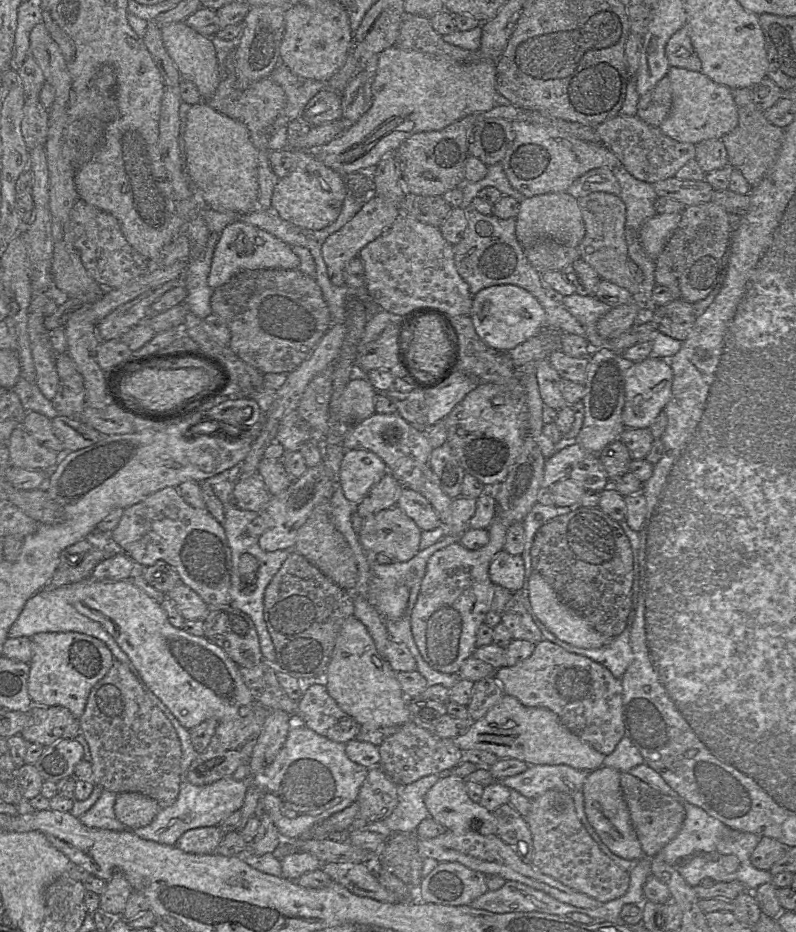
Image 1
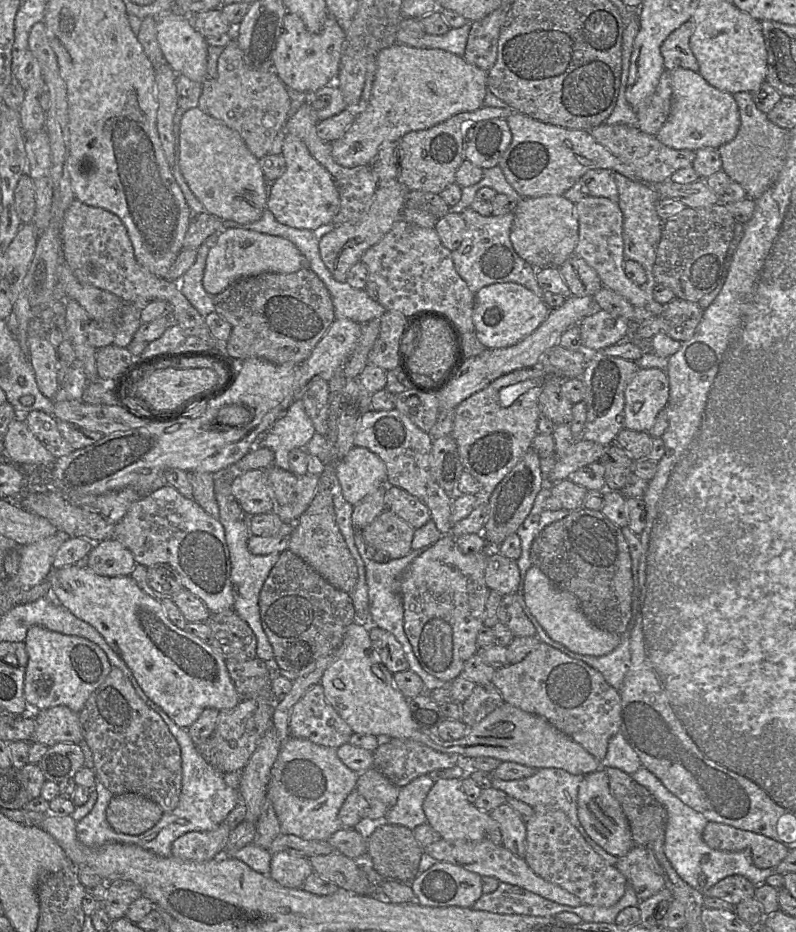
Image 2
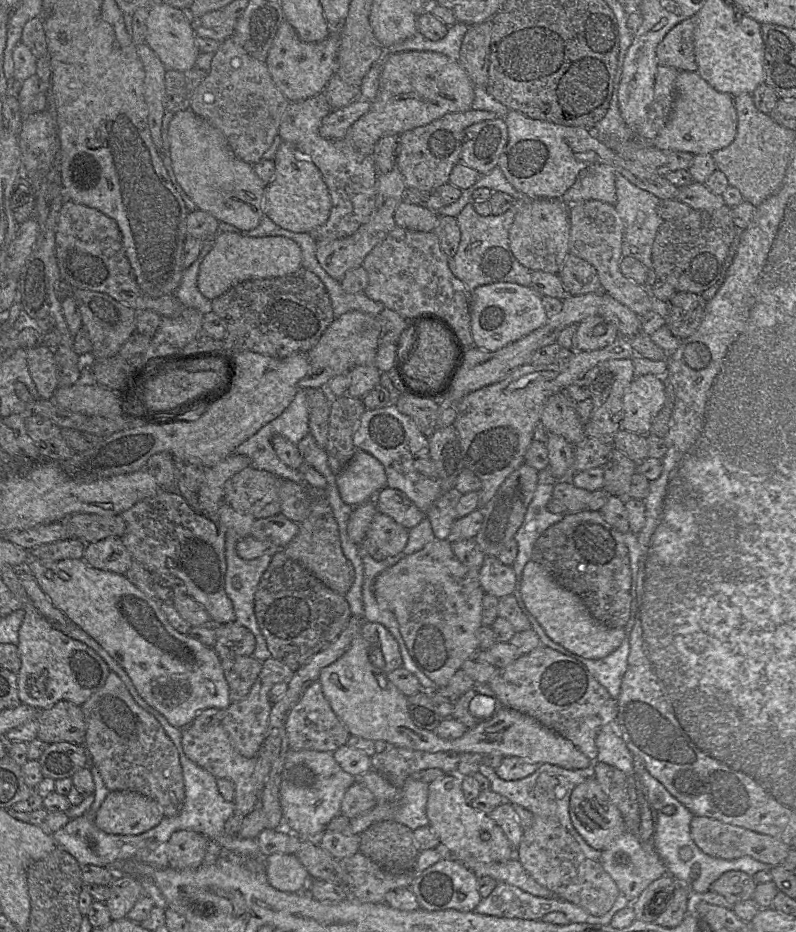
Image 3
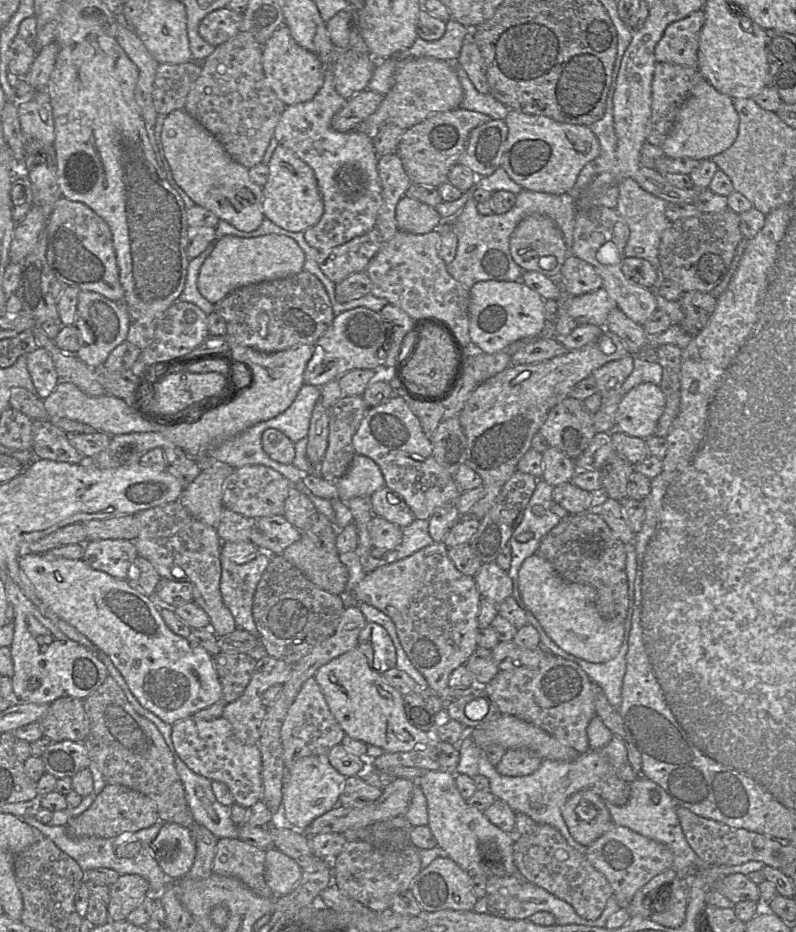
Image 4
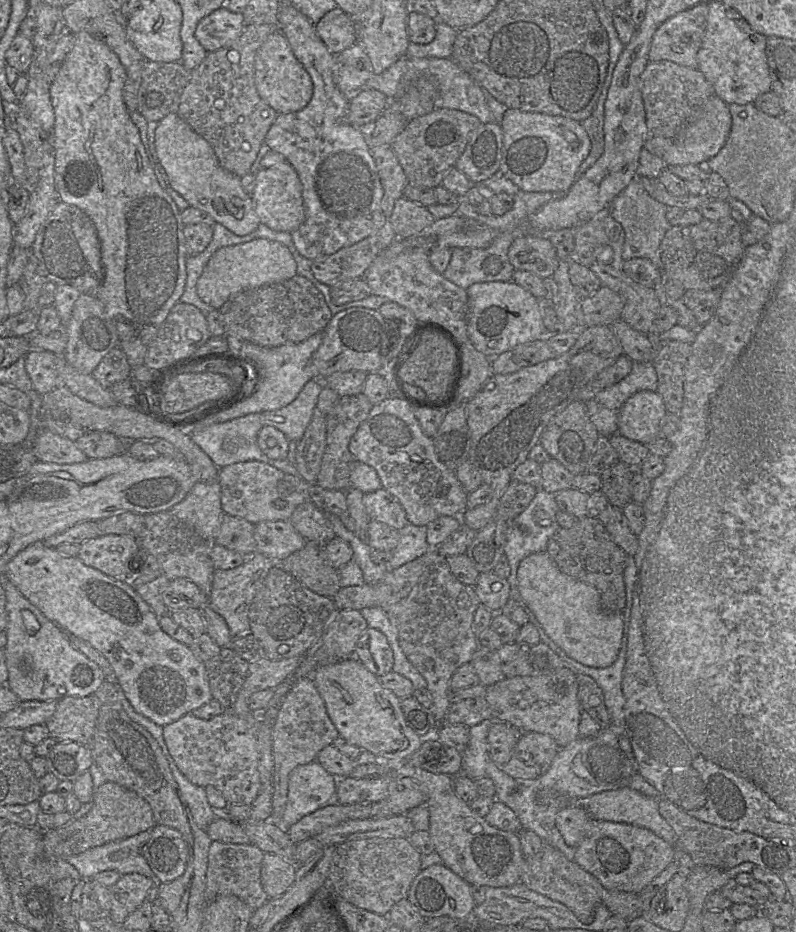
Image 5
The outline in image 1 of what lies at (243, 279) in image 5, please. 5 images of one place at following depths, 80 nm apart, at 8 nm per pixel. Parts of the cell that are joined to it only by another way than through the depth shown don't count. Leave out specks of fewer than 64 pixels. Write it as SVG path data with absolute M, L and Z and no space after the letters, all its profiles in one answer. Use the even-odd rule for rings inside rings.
M234 221L228 224L220 234L213 253L207 283L215 290L243 270L294 270L298 269L298 266L299 257L292 251L288 244L253 225L243 221Z

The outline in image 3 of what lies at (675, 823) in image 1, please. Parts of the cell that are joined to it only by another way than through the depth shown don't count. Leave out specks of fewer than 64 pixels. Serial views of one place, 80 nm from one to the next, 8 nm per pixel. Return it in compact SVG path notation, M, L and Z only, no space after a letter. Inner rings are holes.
M599 761L593 763L593 777L621 812L627 831L638 838L641 819L637 777Z

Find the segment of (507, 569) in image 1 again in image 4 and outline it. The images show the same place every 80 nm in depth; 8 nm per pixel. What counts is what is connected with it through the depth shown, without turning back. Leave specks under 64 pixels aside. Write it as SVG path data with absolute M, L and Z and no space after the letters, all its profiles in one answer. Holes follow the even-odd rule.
M495 562L483 563L474 576L477 588L484 598L495 604L512 596L513 582L508 572Z

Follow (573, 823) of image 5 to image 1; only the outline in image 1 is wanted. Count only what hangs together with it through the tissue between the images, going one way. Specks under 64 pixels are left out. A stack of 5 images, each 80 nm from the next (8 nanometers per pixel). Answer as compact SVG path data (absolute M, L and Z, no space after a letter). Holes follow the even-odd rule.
M603 766L591 772L583 785L584 810L589 823L613 854L625 860L638 861L644 853L621 791L620 775L618 770Z

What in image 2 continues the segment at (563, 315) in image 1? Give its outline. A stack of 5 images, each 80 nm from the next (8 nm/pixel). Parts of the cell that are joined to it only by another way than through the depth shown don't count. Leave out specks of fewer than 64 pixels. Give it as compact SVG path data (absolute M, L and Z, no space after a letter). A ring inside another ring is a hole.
M468 207L461 215L465 221L464 237L459 247L452 252L452 260L455 270L469 289L476 293L484 286L513 282L521 284L543 299L544 291L536 279L537 269L523 260L511 243L514 212L502 216L482 216L472 207Z

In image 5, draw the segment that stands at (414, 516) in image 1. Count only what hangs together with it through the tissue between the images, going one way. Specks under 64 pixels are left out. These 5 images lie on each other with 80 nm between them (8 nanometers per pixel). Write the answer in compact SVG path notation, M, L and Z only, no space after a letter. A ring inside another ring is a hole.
M384 488L364 494L363 504L371 520L385 523L397 530L408 524L403 506Z

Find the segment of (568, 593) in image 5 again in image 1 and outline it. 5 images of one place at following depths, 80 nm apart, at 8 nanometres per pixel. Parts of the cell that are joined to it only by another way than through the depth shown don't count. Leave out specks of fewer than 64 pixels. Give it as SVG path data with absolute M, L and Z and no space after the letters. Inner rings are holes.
M533 570L528 580L529 599L534 614L558 639L579 647L587 649L598 649L608 645L615 638L606 638L594 630L578 613L567 607L560 599L554 589Z

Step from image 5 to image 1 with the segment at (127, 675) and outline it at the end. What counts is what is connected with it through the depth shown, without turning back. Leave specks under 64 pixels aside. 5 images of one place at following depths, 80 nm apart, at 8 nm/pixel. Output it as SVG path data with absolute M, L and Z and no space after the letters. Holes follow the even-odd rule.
M87 578L65 586L65 598L82 615L99 623L127 654L138 672L138 680L145 684L173 713L180 724L190 730L206 719L231 720L255 703L243 681L240 667L226 652L205 636L195 636L174 627L161 604L137 587L131 579L97 581Z

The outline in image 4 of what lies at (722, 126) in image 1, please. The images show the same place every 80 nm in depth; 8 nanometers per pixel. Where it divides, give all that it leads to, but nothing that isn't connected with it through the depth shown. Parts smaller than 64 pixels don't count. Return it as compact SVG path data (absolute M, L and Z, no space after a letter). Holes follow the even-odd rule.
M707 80L696 85L681 107L673 128L660 146L664 156L697 161L711 159L730 148L738 134L739 115L733 99L717 91Z

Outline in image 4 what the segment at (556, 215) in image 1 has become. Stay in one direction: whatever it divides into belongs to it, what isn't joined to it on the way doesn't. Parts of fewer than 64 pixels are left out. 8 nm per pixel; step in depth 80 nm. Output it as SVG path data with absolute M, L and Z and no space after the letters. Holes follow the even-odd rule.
M533 214L524 218L510 237L510 253L524 271L535 271L551 279L559 279L562 266L570 255L563 234L556 222L543 215Z

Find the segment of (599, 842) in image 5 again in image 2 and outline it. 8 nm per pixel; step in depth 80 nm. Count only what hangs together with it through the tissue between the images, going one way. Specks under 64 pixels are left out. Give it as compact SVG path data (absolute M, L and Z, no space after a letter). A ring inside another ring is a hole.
M634 845L626 855L617 859L615 867L632 886L639 901L646 900L665 887L664 879L651 868L645 847Z

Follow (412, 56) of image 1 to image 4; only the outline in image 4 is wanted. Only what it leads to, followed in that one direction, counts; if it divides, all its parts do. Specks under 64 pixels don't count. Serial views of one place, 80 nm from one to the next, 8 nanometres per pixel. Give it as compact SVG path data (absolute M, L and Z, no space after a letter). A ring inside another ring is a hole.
M408 58L397 62L394 84L378 109L355 130L372 135L384 124L395 124L403 130L420 123L428 116L459 108L463 98L456 65L434 58Z

